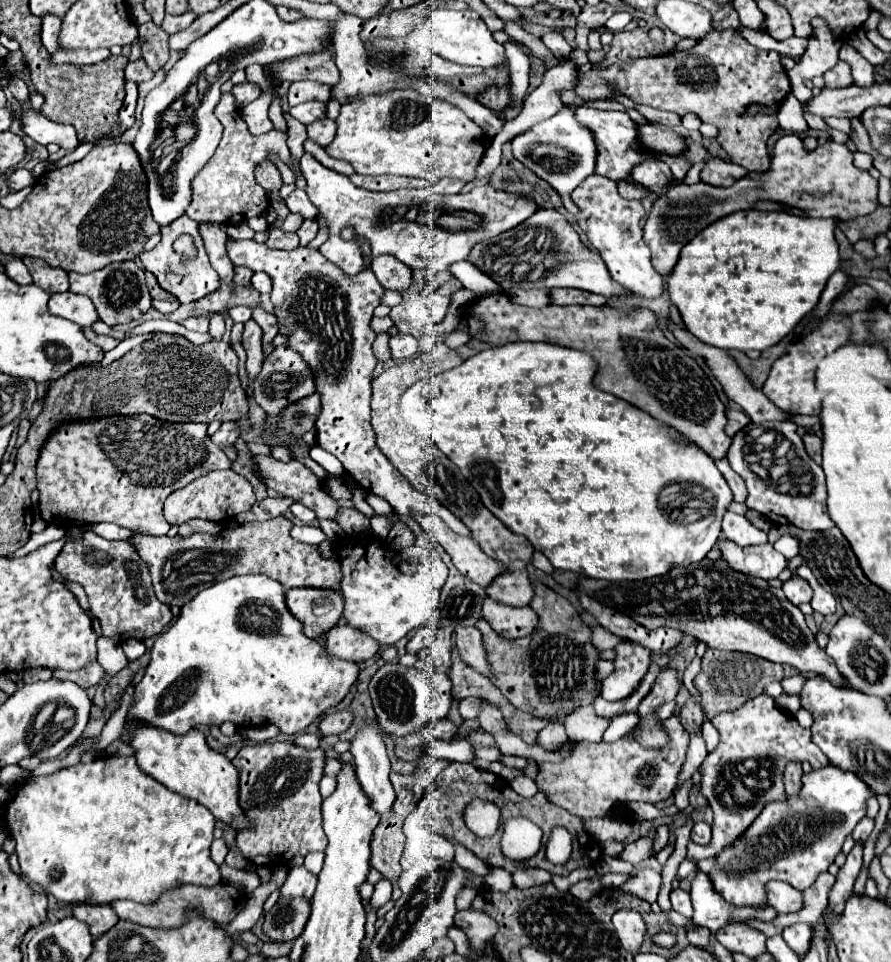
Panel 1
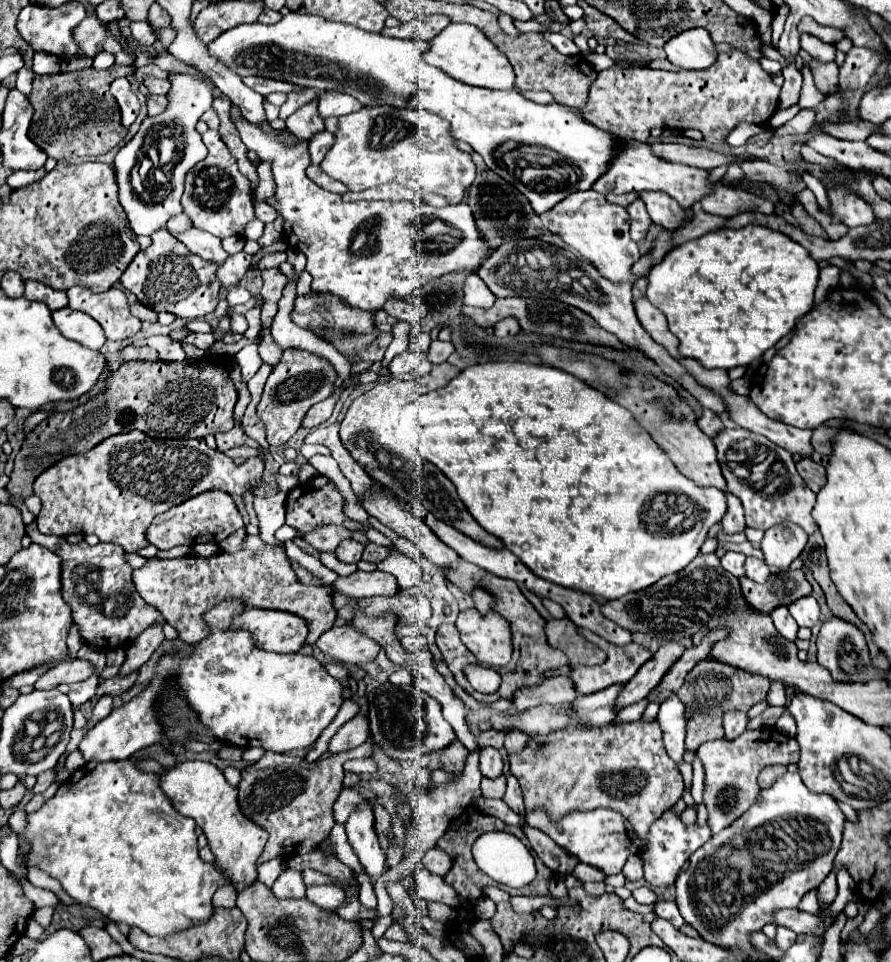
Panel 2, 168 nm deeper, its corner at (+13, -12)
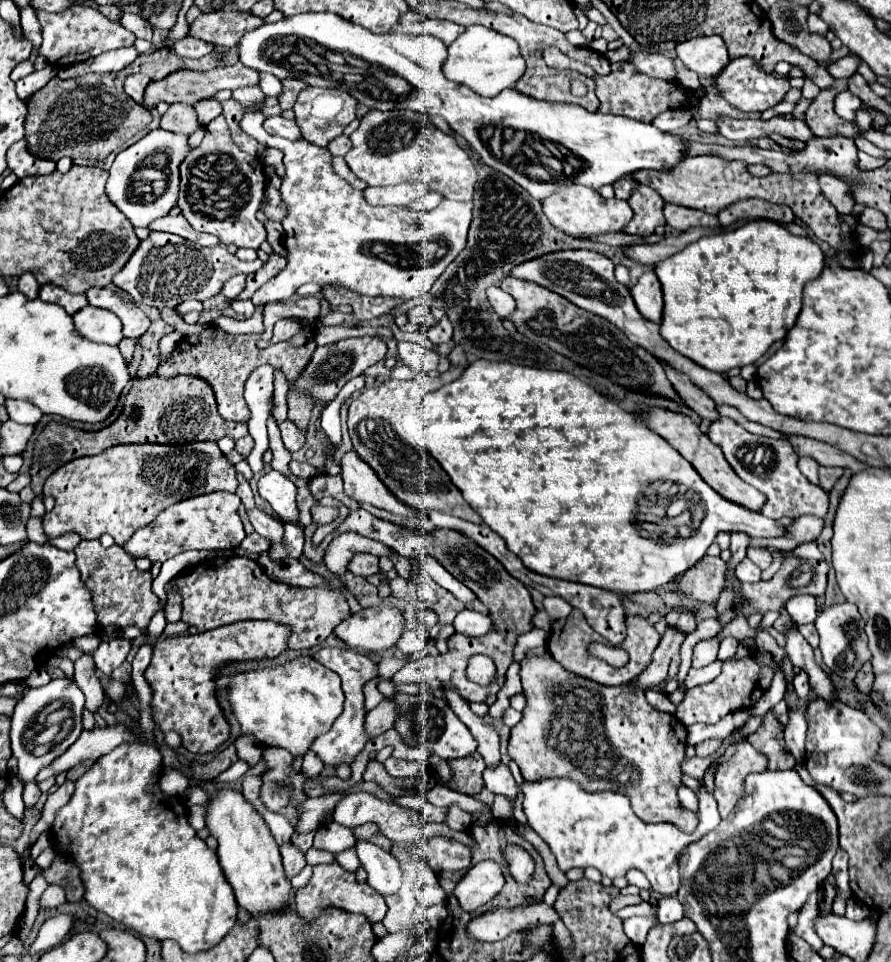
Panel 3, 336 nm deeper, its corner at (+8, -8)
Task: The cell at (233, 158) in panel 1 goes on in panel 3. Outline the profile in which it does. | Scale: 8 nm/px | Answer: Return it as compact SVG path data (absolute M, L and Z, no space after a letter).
M222 115L206 125L206 135L200 147L180 165L180 179L178 207L194 229L216 235L224 245L260 247L266 239L266 229L256 219L256 211L264 197L264 165L258 157L242 153L234 145Z

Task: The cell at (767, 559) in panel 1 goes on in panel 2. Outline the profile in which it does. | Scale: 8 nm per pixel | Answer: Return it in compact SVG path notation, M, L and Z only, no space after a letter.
M747 557L745 561L745 569L747 569L747 577L757 581L757 583L765 583L769 579L769 567L765 565L765 561L755 559L755 557Z

